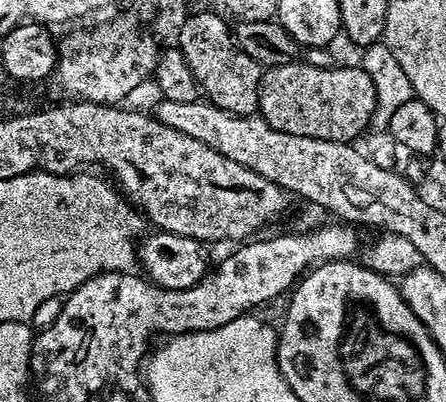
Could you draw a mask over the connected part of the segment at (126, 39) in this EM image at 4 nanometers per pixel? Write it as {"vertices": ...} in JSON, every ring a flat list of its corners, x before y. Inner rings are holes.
{"vertices":[[119,17,116,21,103,21,100,25,95,25,92,29,75,29,71,34,68,35,64,41,60,40,58,42,57,48,59,51,59,58,55,61,55,72,51,74,49,81,50,84,55,84,55,89,60,93,60,98,63,99,74,99,77,101,92,101,93,103,97,103,98,105,119,105,120,103,126,102,123,101,127,96,130,95,131,92,134,91,135,88,138,87,139,84,142,83,143,80,150,78,152,74,155,72,155,65,159,61,159,55,161,52,160,46,155,46,157,44,156,38,152,36,150,33,142,33,139,30,139,25,135,21,130,21,127,17]]}

